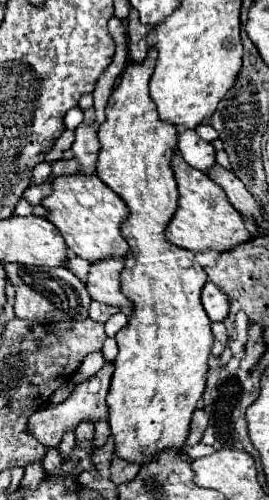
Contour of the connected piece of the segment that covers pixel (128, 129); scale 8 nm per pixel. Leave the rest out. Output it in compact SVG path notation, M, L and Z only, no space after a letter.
M151 48L147 60L141 64L127 64L117 88L109 96L107 120L99 126L101 152L97 160L97 176L129 206L131 214L123 222L121 232L129 244L127 264L121 272L121 290L133 300L133 316L127 328L119 330L115 340L119 344L119 356L115 360L115 374L107 394L109 426L115 440L115 454L127 462L147 464L163 450L181 452L189 432L191 414L197 400L203 396L207 382L207 358L213 344L211 320L201 304L201 290L207 282L205 270L195 260L195 254L173 246L165 238L165 228L177 210L177 184L171 170L171 158L177 150L177 126L163 124L157 116L157 106L149 96L149 76L157 62L157 50Z

